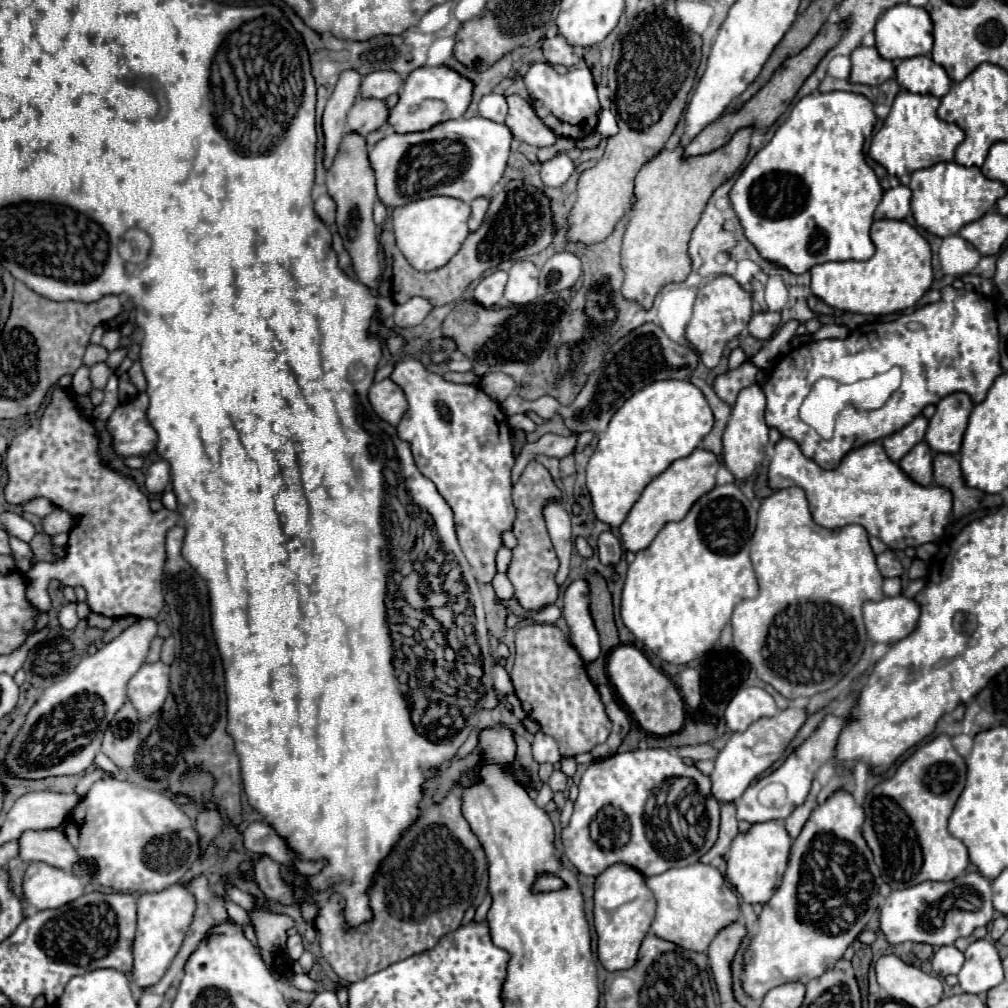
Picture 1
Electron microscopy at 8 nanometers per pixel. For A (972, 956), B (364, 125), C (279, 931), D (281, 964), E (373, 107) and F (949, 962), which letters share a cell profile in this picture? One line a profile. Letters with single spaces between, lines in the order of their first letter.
A
B E
C D
F

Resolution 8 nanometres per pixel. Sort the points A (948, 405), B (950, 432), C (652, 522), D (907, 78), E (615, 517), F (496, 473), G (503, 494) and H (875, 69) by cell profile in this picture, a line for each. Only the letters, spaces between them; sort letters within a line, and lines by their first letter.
A B
C
D
E
F G
H

